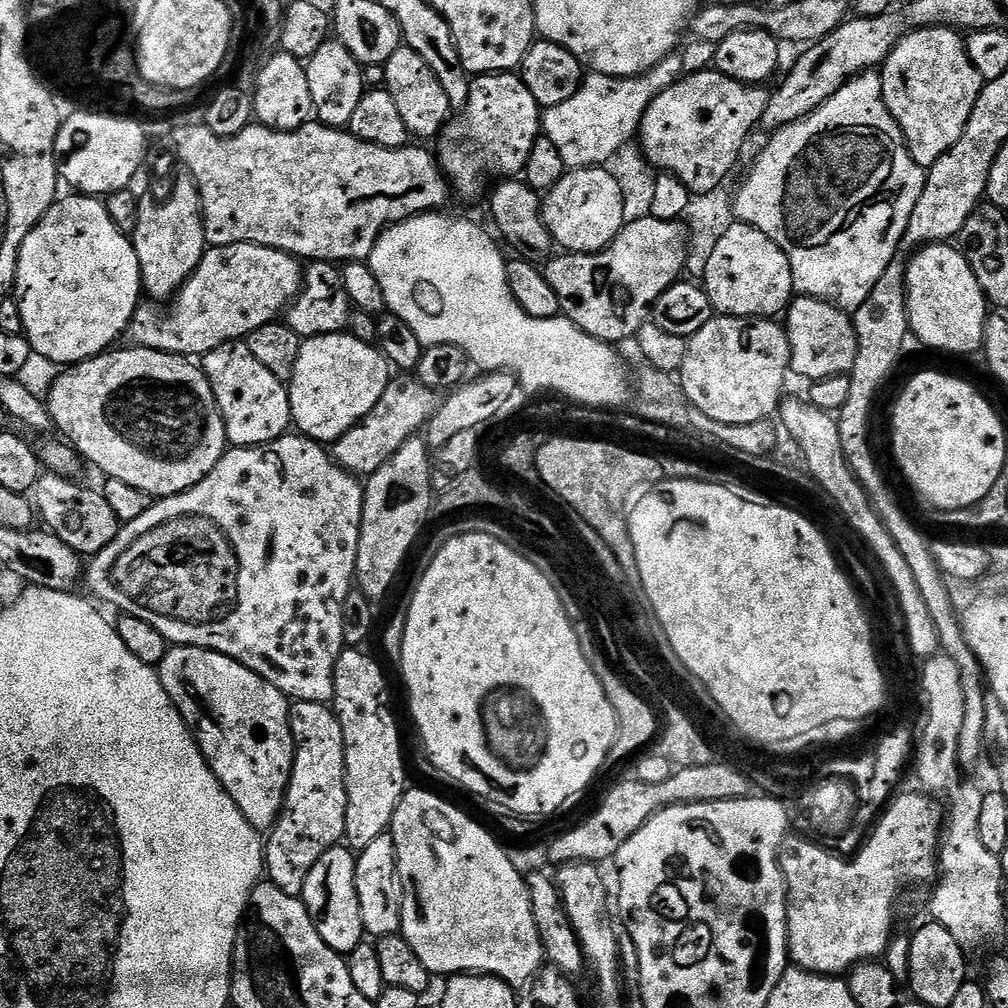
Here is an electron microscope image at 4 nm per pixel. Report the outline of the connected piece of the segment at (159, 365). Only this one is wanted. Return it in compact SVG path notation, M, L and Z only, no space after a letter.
M127 346L128 348L117 347L115 350L100 353L99 356L92 356L88 360L82 360L63 369L64 372L52 384L52 389L46 395L48 412L52 416L52 423L55 431L67 443L71 444L85 461L88 460L109 480L126 482L129 486L134 486L134 490L142 490L150 498L163 498L173 496L186 489L194 487L204 475L220 461L220 457L226 451L226 437L224 434L224 420L216 411L216 399L212 393L208 379L204 377L203 371L196 368L191 359L183 356L175 356L173 352L159 352L153 348L142 348L139 346Z

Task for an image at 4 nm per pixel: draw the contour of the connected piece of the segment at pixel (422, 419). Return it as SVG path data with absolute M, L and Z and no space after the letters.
M389 379L386 390L382 398L378 398L372 413L355 424L349 432L339 436L331 445L330 455L348 472L367 478L382 467L405 441L411 439L418 428L423 429L427 425L437 404L437 393L419 380Z

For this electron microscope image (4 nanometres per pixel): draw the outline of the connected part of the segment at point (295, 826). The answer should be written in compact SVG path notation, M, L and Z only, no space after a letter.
M295 701L288 713L292 727L292 772L284 794L284 806L267 829L264 866L267 879L291 896L304 891L304 876L325 848L335 845L344 830L344 739L342 726L328 704Z

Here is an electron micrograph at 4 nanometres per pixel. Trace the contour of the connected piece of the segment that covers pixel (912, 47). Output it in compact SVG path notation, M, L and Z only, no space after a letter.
M927 26L909 31L901 36L891 54L884 59L879 78L884 104L900 127L909 156L920 168L931 168L962 134L982 87L982 78L968 57L965 37L952 26Z

